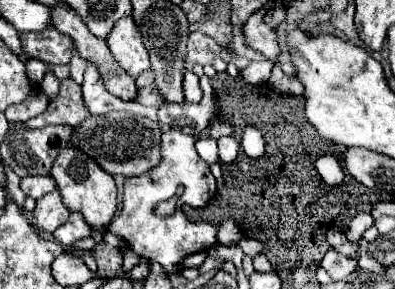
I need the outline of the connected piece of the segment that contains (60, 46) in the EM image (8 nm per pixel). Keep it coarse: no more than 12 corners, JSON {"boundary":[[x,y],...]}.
{"boundary":[[54,25],[22,33],[22,49],[50,65],[68,65],[74,41]]}

